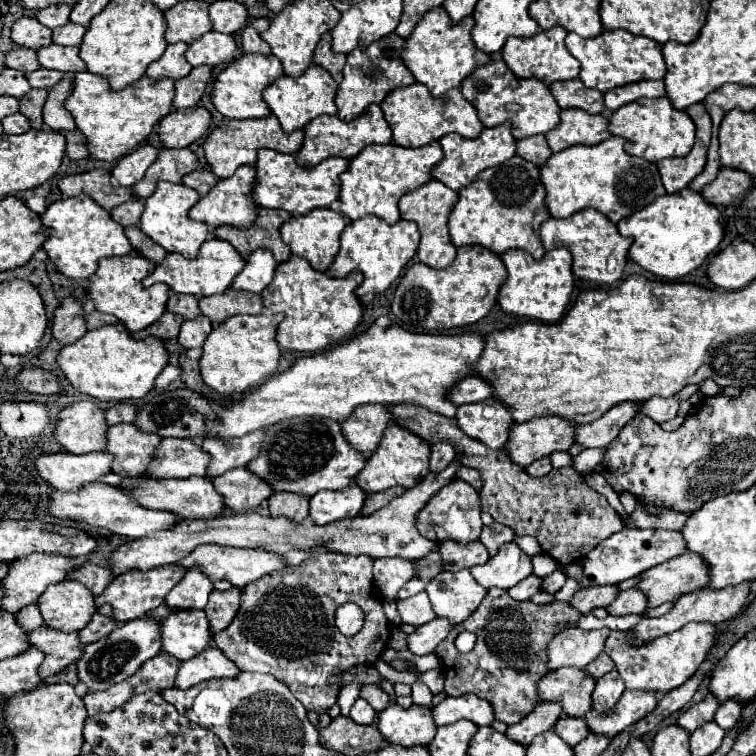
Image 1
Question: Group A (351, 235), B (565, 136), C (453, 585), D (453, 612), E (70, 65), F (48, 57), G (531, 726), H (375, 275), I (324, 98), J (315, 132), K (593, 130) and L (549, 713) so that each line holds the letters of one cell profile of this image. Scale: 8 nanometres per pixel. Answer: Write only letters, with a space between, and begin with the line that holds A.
A H
B K
C D
E F
G L
I
J

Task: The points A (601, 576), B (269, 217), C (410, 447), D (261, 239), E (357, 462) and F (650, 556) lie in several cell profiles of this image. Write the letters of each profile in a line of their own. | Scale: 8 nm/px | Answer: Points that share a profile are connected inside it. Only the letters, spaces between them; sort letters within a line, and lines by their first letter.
A F
B D
C
E

